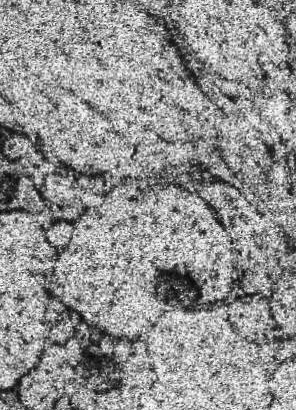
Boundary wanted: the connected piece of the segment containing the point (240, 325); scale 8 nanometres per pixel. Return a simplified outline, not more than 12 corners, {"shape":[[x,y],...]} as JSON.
{"shape":[[262,296],[236,298],[226,320],[244,340],[272,342],[276,322]]}

